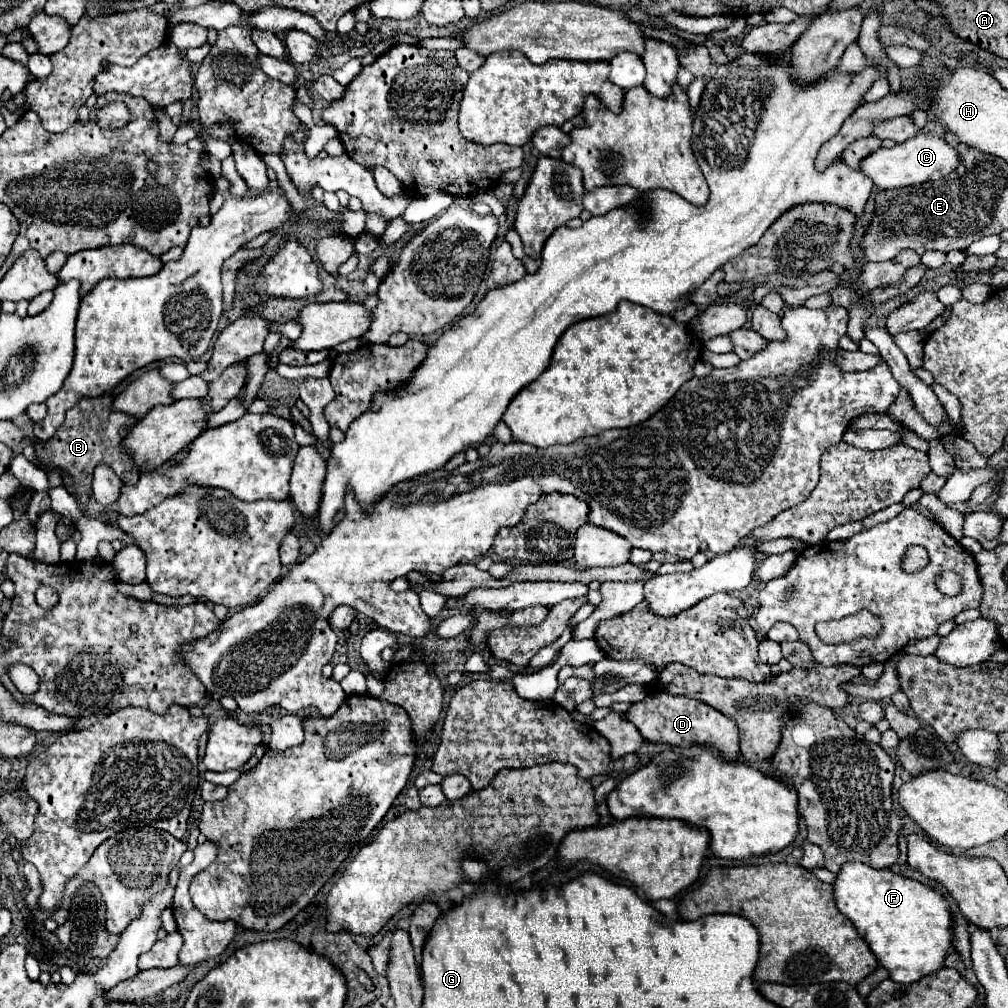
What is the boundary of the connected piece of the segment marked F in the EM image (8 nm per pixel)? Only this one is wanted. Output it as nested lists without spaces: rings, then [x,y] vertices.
[[[850,861],[842,865],[838,873],[838,879],[834,883],[834,897],[836,897],[836,907],[840,909],[840,913],[844,913],[854,923],[856,931],[866,939],[872,953],[878,957],[880,965],[890,971],[892,981],[916,983],[922,977],[944,967],[944,959],[952,947],[954,931],[952,931],[952,915],[950,915],[948,901],[940,891],[920,881],[912,881],[902,875],[896,875],[890,869],[878,871],[864,863]]]

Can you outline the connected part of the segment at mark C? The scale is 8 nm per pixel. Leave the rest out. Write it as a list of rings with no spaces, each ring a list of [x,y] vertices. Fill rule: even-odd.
[[[920,133],[918,137],[898,143],[890,149],[882,147],[874,151],[872,155],[864,157],[860,161],[860,171],[874,181],[878,189],[900,189],[900,187],[910,187],[934,179],[942,179],[950,171],[954,171],[954,165],[958,165],[960,157],[958,151],[952,149],[948,143],[944,143],[940,137],[932,133]]]

